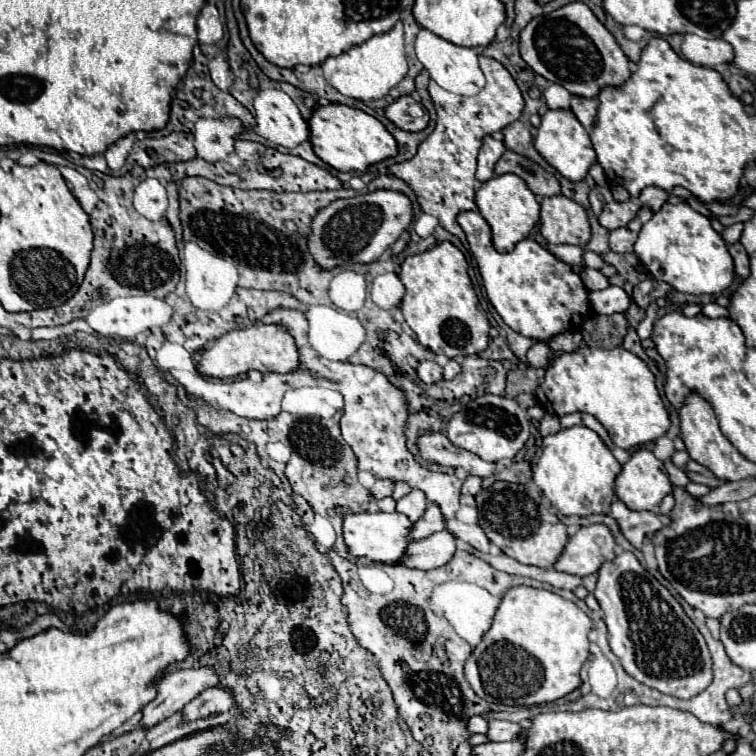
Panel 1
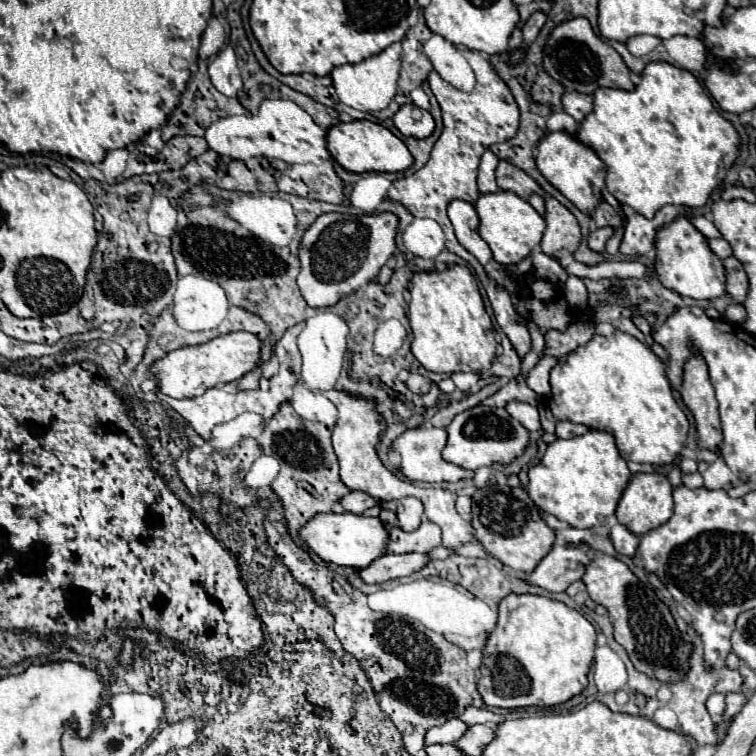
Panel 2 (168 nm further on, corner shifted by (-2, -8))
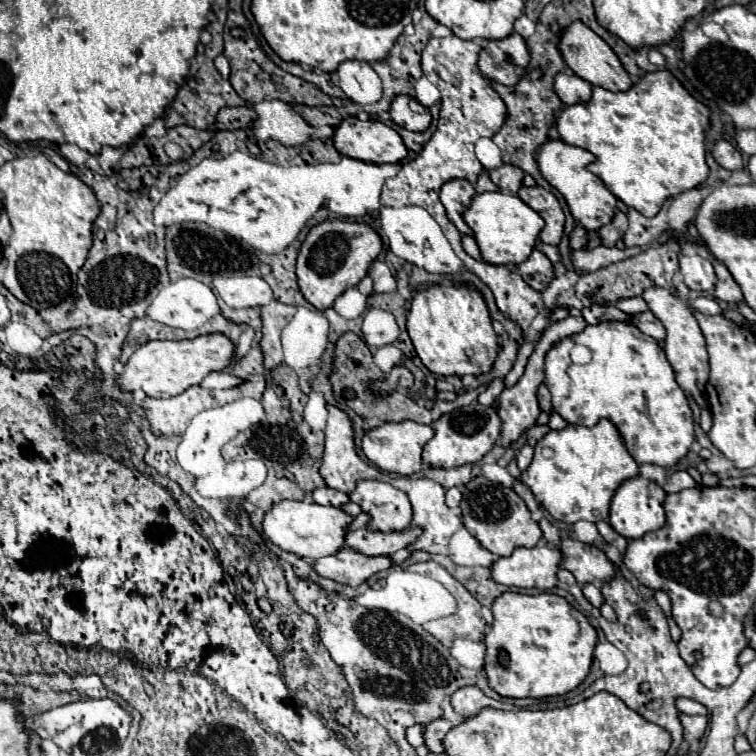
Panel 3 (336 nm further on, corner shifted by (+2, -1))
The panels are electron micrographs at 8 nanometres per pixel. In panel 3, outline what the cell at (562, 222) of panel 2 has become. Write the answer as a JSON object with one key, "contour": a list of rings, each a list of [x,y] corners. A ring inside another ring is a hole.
{"contour":[[[521,187],[517,195],[543,217],[545,227],[539,235],[541,241],[557,247],[563,237],[563,225],[565,225],[565,215],[561,211],[557,197],[543,187]]]}

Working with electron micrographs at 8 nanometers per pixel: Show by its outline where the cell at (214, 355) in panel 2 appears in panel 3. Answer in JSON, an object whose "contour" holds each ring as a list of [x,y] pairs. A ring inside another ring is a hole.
{"contour":[[[223,333],[199,335],[185,341],[147,341],[125,363],[125,371],[119,375],[119,383],[127,391],[141,387],[149,397],[173,397],[191,385],[199,385],[211,371],[225,369],[233,357],[235,345]]]}

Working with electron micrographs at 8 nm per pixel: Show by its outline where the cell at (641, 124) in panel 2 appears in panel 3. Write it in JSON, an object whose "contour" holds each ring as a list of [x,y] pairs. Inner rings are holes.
{"contour":[[[667,69],[643,75],[641,81],[629,91],[613,93],[603,87],[593,87],[593,97],[587,103],[565,107],[557,117],[559,137],[569,145],[591,151],[597,157],[597,163],[591,167],[591,171],[617,199],[637,209],[645,217],[655,217],[669,197],[705,183],[709,175],[705,157],[705,131],[709,125],[709,107],[695,99]]]}

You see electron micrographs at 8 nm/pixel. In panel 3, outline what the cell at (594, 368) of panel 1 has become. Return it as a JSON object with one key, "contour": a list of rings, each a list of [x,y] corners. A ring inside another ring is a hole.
{"contour":[[[607,321],[595,327],[587,325],[581,333],[569,335],[559,341],[559,345],[551,347],[545,355],[545,381],[551,391],[553,411],[559,413],[565,421],[573,425],[591,427],[601,417],[607,417],[621,433],[627,451],[637,463],[653,463],[659,467],[673,467],[681,457],[687,455],[691,443],[695,441],[693,433],[693,413],[689,409],[685,391],[675,381],[675,373],[671,363],[665,357],[665,351],[657,345],[657,341],[649,335],[643,335],[633,323],[625,321]],[[579,343],[585,345],[593,359],[587,365],[577,365],[571,361],[571,347]]]}

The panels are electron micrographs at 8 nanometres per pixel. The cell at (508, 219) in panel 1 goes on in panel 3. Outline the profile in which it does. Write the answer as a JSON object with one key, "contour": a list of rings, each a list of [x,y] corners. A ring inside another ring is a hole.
{"contour":[[[501,191],[495,193],[479,193],[475,195],[471,207],[463,213],[465,223],[475,233],[475,241],[481,249],[481,255],[487,263],[505,265],[505,263],[523,263],[533,247],[539,241],[539,231],[545,221],[539,213],[535,213],[527,203],[523,203],[517,195],[505,195]]]}

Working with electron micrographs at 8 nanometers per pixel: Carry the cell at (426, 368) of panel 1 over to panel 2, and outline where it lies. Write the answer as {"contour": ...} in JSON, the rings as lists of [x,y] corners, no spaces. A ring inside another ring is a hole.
{"contour":[[[411,374],[409,380],[407,380],[407,388],[413,394],[427,394],[429,392],[429,380],[421,374]]]}

